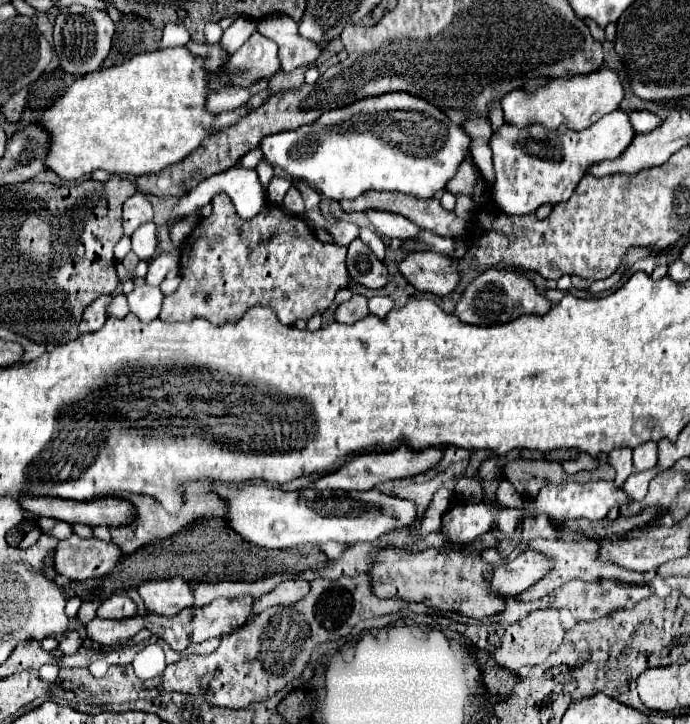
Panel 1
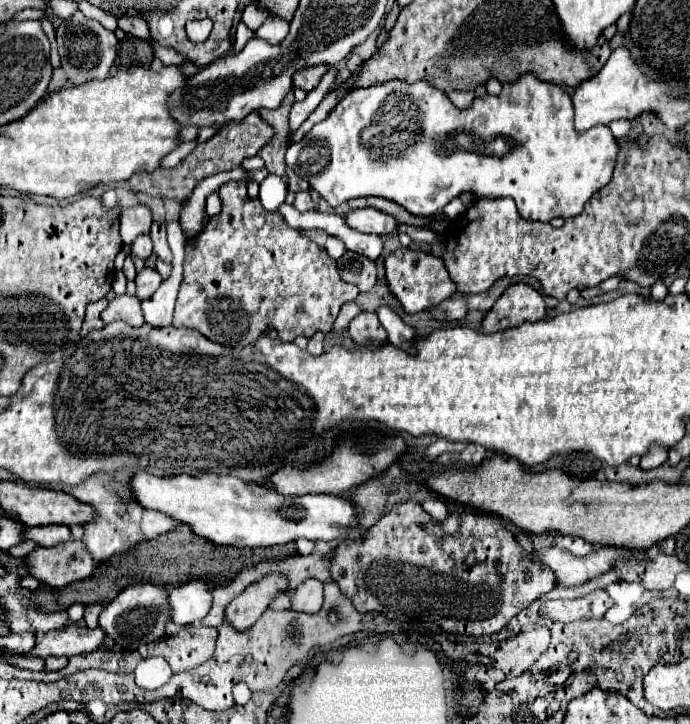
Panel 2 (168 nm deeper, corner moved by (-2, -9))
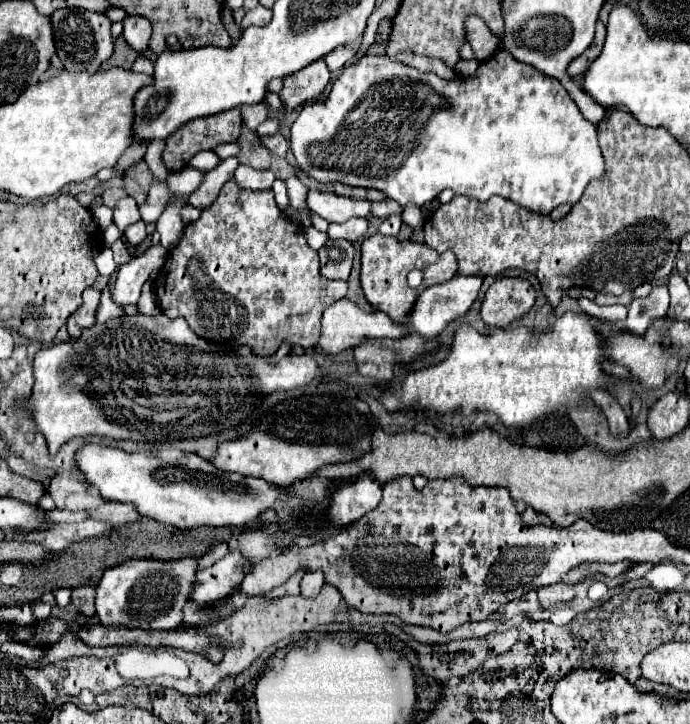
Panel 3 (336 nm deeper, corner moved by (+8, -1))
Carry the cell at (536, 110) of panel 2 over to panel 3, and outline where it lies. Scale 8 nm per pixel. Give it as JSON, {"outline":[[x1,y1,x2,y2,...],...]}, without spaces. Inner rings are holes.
{"outline":[[503,50,495,52,493,58,489,58,487,62,481,62,477,72,473,74,473,78,455,74,453,80,443,80,437,74,419,72,419,70,405,66,397,60,391,60,387,56,363,56,353,66,343,70,343,74,333,84,333,90,331,90,327,102,309,102,303,106,303,110,299,112,297,120,291,126,291,150,295,154,297,166,301,170,305,170,309,176,313,176,317,182,321,182,321,184,343,182,349,186,377,188,377,190,385,192,389,198,397,200,401,206,407,206,409,202,423,206,425,202,431,202,433,198,437,198,441,190,451,188,455,194,471,196,481,202,485,202,497,194,497,196,513,200,515,204,529,208,537,214,549,214,553,208,557,208,561,204,575,204,577,198,581,198,585,186,593,178,601,178,605,172,603,156,601,156,601,150,597,144,597,130,589,120,585,120,581,116,577,104,565,92,561,82,541,74,539,70,535,70,533,66,529,66,525,62,517,62,511,54,507,54]]}

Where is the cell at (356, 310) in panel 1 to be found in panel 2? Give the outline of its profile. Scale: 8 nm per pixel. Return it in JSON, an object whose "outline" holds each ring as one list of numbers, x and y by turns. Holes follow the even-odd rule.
{"outline":[[375,312,357,314,357,318,351,320,351,324,349,324,349,336,353,338,353,342,359,342,359,344,367,342,367,340,377,342,377,344,387,342,387,334]]}

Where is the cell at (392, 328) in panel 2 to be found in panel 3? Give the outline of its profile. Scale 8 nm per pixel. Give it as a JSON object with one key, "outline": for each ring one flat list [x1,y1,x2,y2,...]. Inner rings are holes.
{"outline":[[455,274,449,282,443,282,443,284,435,284,435,286,429,286,427,290,423,290,415,302,415,308,411,310,409,314,409,322,407,324,401,324,407,332,415,332,415,334,421,334,423,338,435,338,439,336,445,326,453,320,457,320,459,316,467,314,467,310,471,308,471,304,477,300,477,294,479,294,479,288,483,284,483,274,469,274,469,276,463,276,463,274]]}

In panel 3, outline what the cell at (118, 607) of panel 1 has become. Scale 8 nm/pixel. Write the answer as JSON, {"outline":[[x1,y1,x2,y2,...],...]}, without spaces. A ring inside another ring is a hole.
{"outline":[[197,558,181,560,127,560,119,566,105,570,99,586,95,608,103,624,123,624,143,630,175,630,183,624,183,608,189,602,189,590,193,590,193,578,197,574]]}

